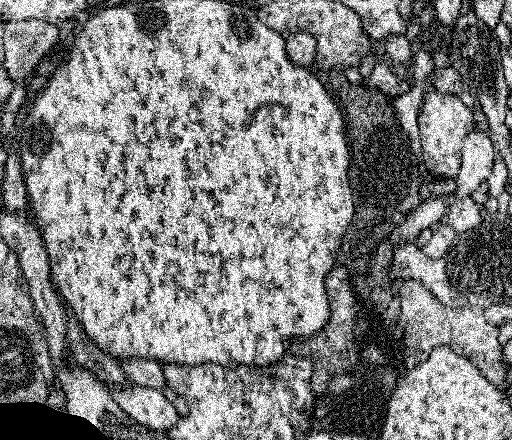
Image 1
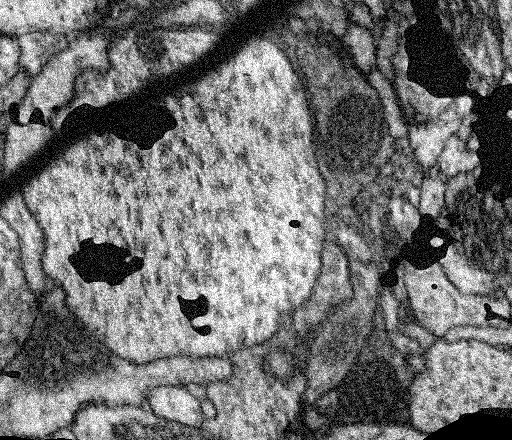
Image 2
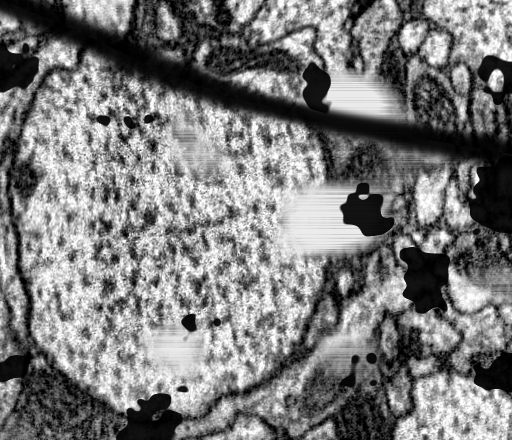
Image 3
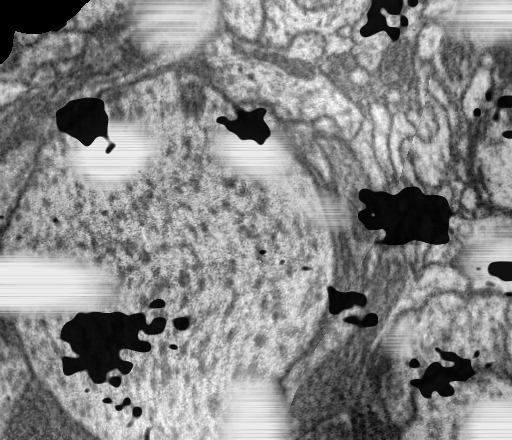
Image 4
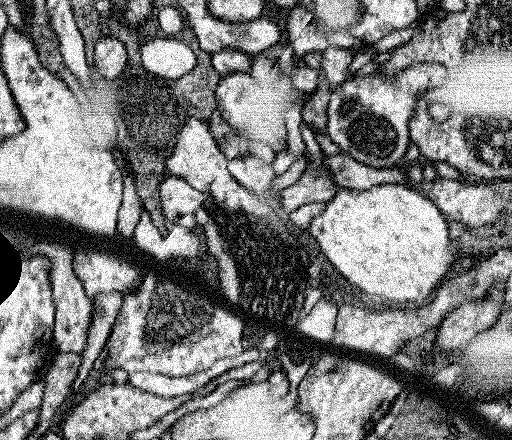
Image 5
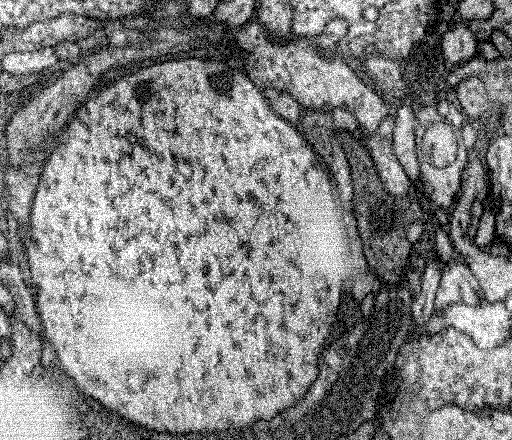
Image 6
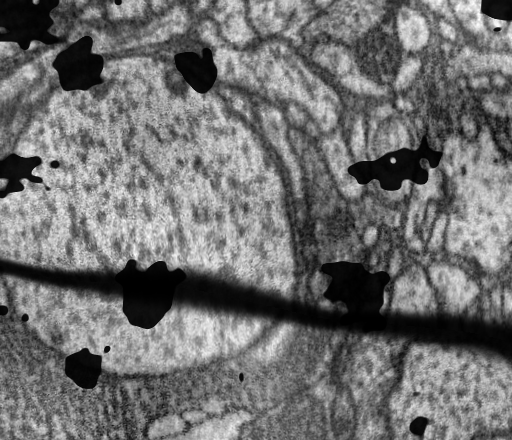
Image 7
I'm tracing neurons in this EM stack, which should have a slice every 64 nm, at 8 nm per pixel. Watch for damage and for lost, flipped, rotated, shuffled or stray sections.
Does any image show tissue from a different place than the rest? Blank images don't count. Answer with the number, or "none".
5

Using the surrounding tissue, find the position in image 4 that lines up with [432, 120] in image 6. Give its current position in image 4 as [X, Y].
[404, 127]

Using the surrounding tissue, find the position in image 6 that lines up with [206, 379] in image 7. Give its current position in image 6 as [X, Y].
[244, 436]

